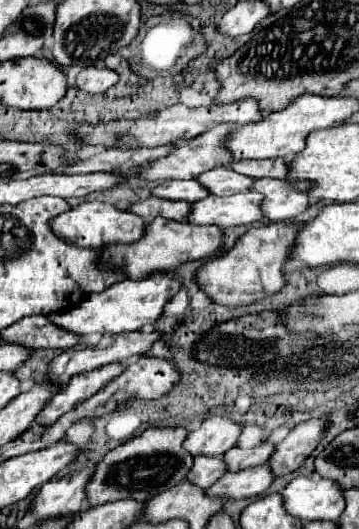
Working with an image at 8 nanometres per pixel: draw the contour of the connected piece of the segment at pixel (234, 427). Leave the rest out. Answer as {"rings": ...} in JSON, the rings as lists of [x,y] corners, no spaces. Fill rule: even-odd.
{"rings":[[[209,417],[197,429],[187,433],[183,447],[193,457],[197,455],[219,457],[235,445],[239,431],[241,431],[241,425],[233,423],[227,417]]]}

